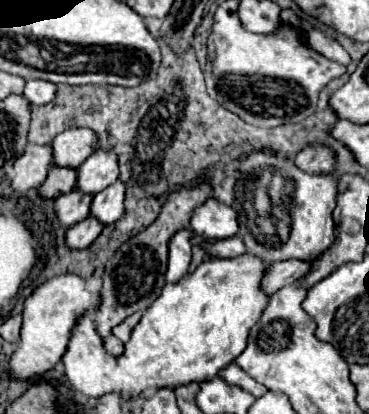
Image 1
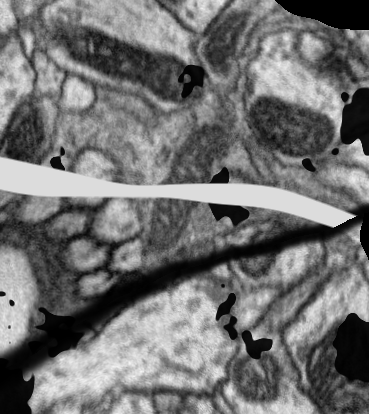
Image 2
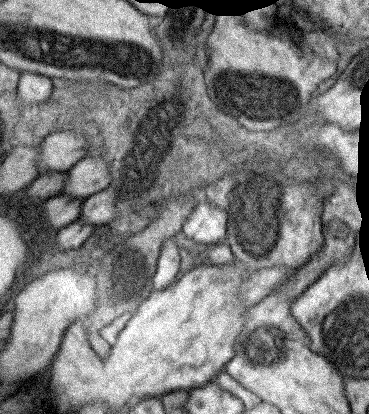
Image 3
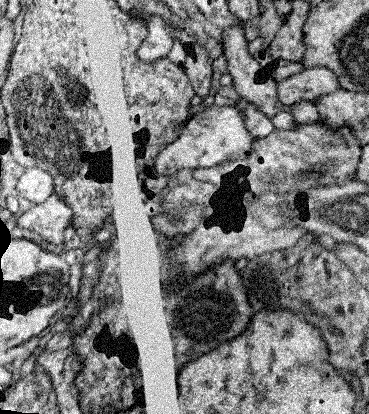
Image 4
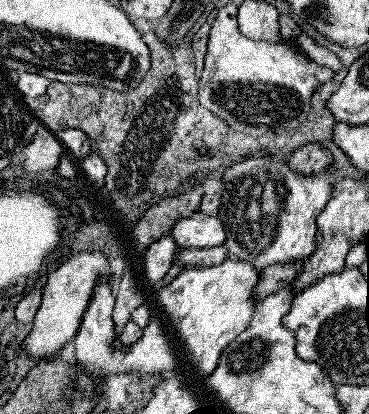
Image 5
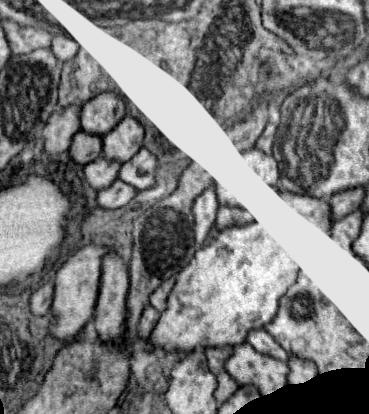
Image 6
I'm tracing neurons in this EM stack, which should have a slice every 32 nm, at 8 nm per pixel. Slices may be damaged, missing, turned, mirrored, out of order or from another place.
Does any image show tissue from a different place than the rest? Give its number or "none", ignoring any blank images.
4

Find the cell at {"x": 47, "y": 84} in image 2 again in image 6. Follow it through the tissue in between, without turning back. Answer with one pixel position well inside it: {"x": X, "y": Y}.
{"x": 23, "y": 40}

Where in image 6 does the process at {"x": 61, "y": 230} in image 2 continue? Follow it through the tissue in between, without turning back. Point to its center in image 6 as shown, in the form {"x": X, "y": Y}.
{"x": 84, "y": 148}

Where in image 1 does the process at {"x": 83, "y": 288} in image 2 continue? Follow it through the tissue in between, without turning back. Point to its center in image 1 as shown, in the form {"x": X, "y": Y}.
{"x": 81, "y": 237}

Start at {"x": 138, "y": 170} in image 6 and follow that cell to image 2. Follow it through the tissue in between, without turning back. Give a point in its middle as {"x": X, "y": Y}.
{"x": 128, "y": 259}

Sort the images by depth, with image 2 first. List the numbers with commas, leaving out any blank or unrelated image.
2, 3, 1, 5, 6

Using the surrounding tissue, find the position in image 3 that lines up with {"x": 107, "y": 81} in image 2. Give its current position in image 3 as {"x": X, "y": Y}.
{"x": 66, "y": 72}

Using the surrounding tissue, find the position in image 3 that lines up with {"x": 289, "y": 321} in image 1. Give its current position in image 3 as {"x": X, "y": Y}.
{"x": 278, "y": 330}

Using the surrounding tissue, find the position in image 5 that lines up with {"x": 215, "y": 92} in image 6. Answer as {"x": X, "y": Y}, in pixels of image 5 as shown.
{"x": 147, "y": 164}

